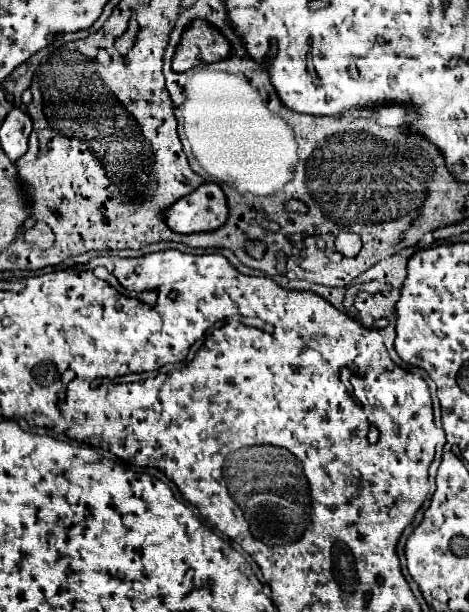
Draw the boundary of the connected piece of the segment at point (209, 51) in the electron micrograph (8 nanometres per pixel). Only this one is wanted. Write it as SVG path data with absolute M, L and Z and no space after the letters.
M194 20L182 34L182 42L172 60L172 70L186 72L188 68L198 66L198 60L206 64L220 62L228 58L230 50L230 42L220 34L220 30L214 30L206 20Z

